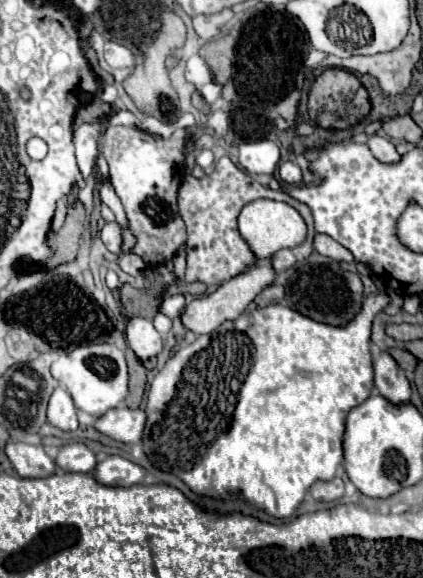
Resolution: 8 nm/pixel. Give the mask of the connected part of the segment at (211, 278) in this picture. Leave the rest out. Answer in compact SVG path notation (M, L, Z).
M221 157L217 161L213 173L205 175L203 179L195 179L193 175L187 175L179 189L179 211L187 225L187 233L189 233L189 237L187 237L187 271L185 271L187 283L201 281L209 287L219 287L223 281L233 279L237 273L245 273L245 271L253 269L257 259L253 257L253 249L249 249L249 245L245 245L245 239L241 237L241 233L237 233L237 217L247 203L263 199L263 197L285 201L291 207L295 207L301 213L301 217L305 219L307 229L309 229L305 243L301 243L299 247L293 247L293 249L281 249L271 257L271 265L273 265L275 273L283 273L293 263L311 255L313 237L315 237L311 209L305 203L289 197L283 191L273 191L269 187L263 187L251 175L247 175L239 167L235 167L229 157Z

